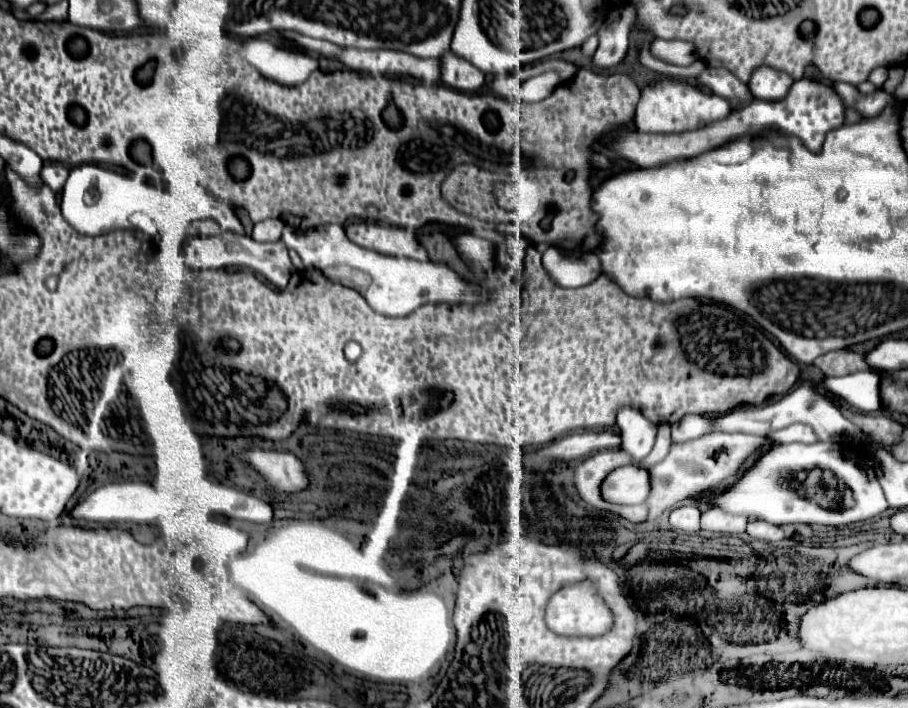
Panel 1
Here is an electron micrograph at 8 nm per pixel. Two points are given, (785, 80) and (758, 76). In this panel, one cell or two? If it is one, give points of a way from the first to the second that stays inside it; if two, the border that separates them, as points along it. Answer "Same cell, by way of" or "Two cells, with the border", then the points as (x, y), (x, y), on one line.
Same cell, by way of (771, 93)

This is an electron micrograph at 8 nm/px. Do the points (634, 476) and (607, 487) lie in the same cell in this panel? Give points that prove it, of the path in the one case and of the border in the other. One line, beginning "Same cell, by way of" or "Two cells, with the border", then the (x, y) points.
Same cell, by way of (622, 490)

